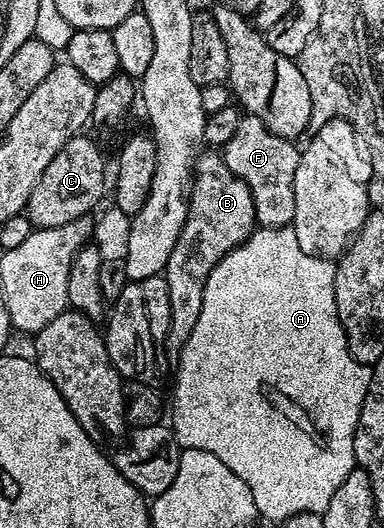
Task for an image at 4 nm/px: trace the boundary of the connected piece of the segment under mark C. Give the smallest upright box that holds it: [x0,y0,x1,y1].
[26,137,104,227]

